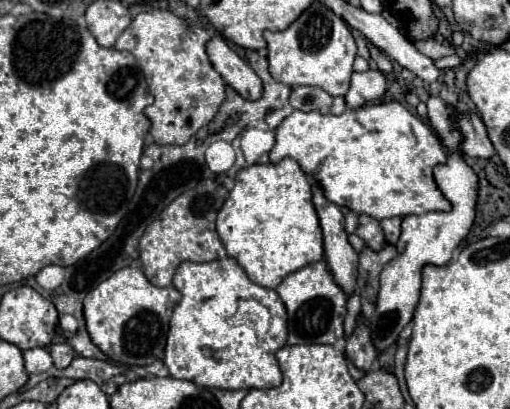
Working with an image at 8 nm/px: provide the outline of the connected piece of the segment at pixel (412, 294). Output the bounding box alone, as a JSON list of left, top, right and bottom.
[370,96,478,350]

